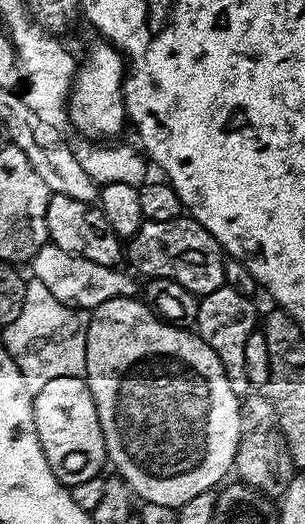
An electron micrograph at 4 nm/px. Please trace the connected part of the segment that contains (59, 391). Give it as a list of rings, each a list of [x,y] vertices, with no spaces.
[[[58,376],[58,380],[49,380],[47,384],[42,384],[40,390],[35,391],[32,407],[34,408],[34,424],[38,432],[38,440],[42,444],[42,452],[46,456],[46,464],[50,464],[50,468],[54,472],[54,476],[58,476],[58,480],[62,485],[71,488],[76,484],[83,484],[92,477],[101,477],[103,466],[106,466],[108,457],[108,449],[104,447],[104,437],[102,436],[102,424],[98,420],[98,412],[94,404],[94,396],[90,392],[87,381],[83,377],[75,378],[74,376]]]

